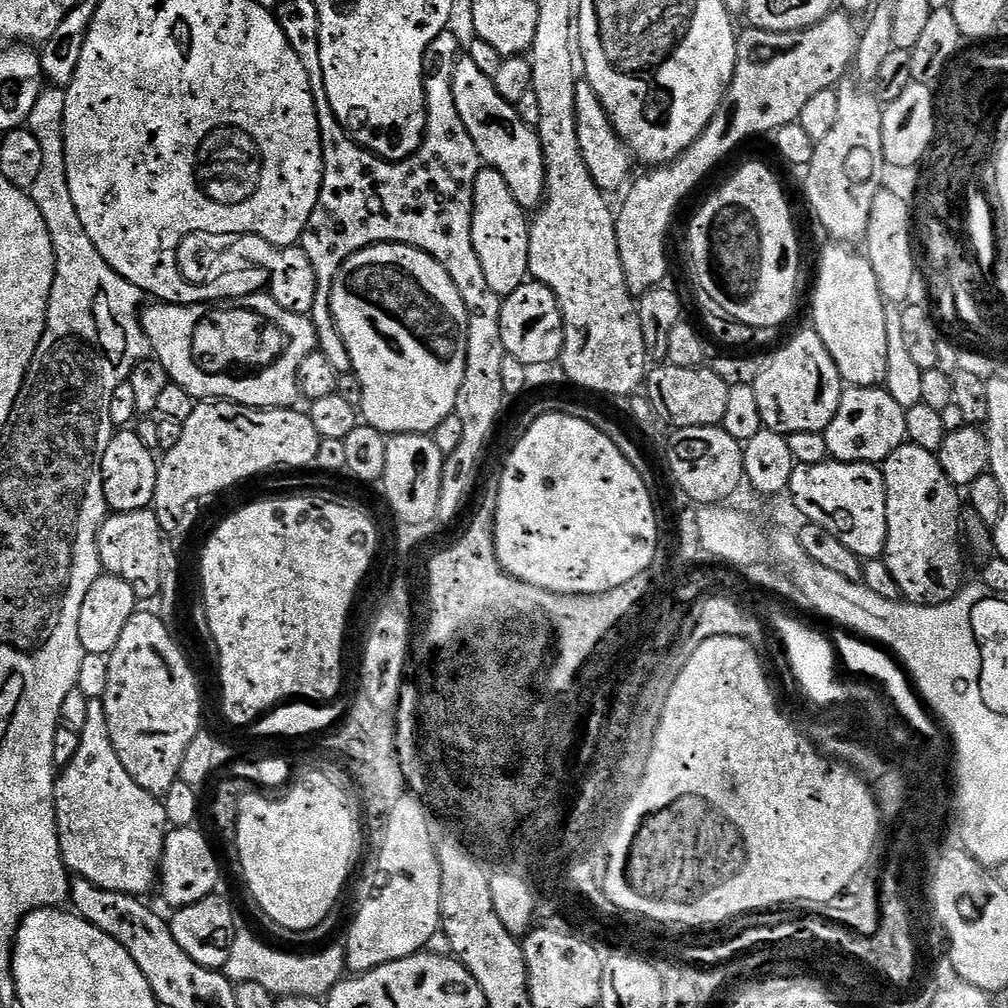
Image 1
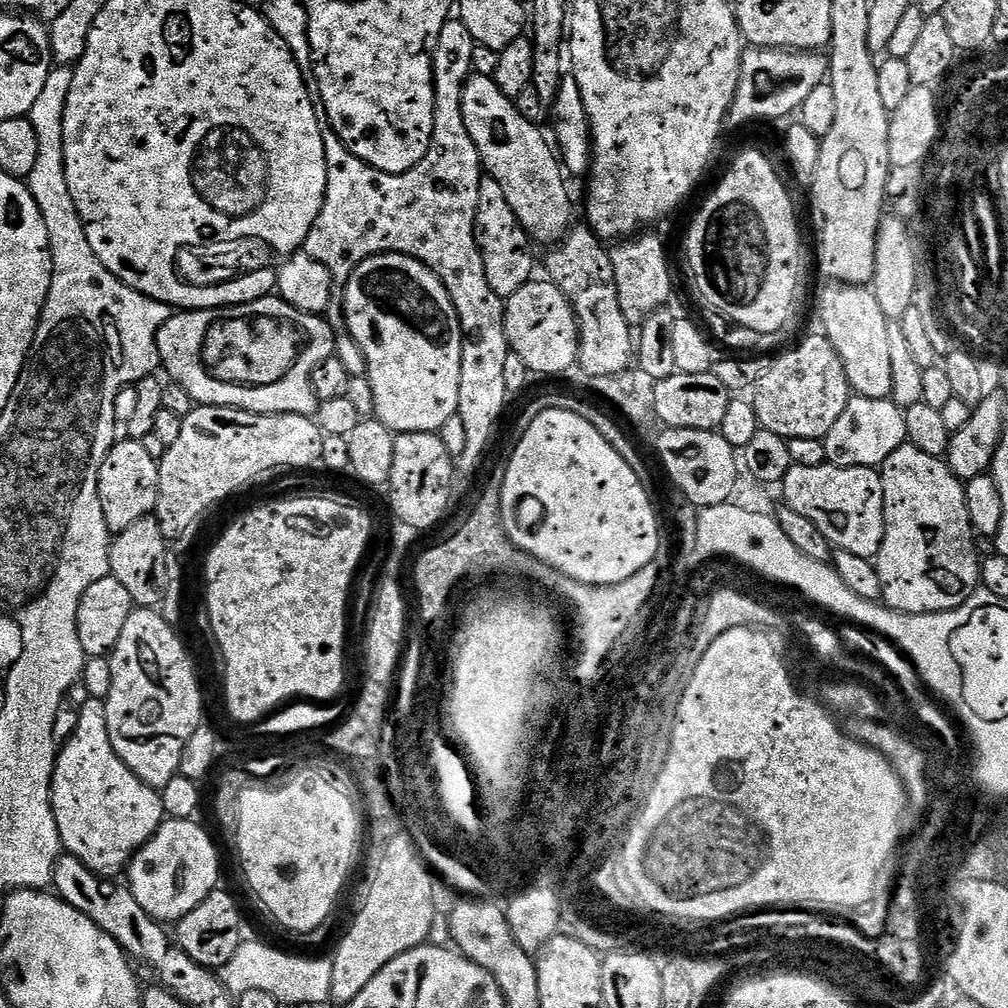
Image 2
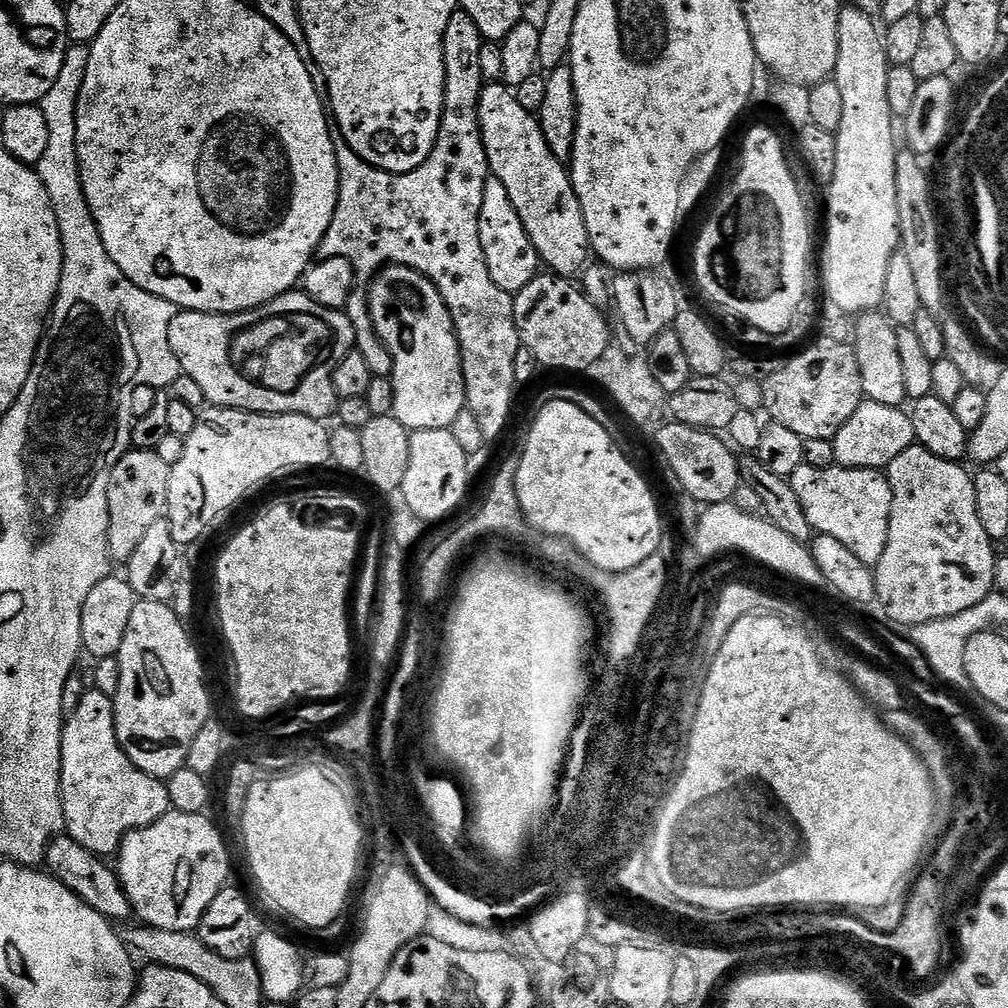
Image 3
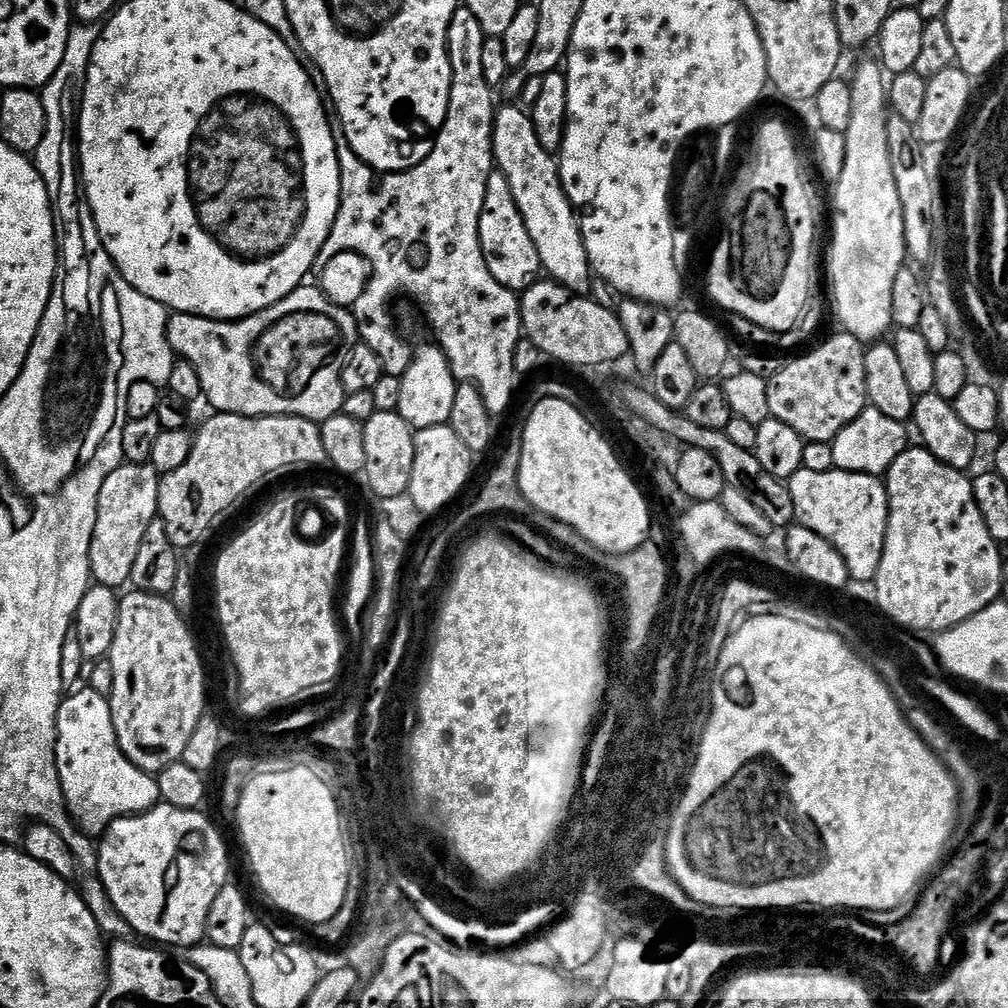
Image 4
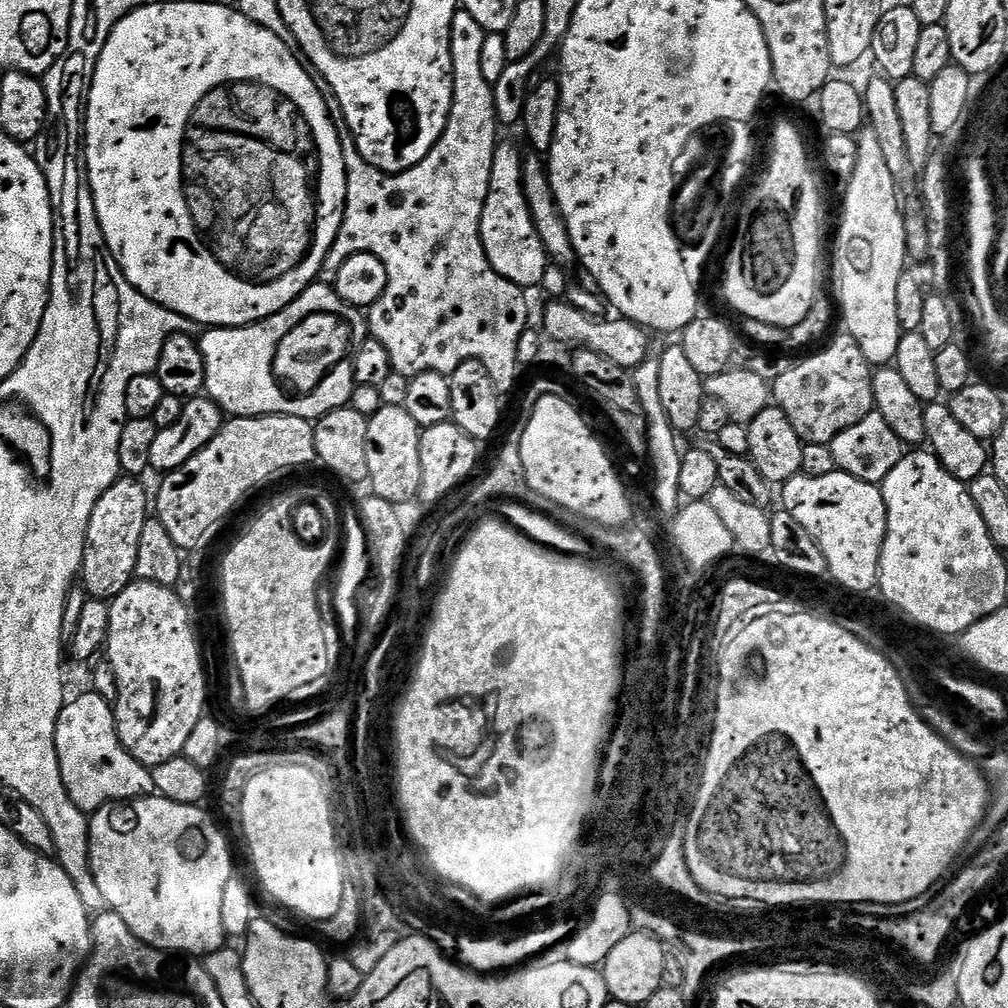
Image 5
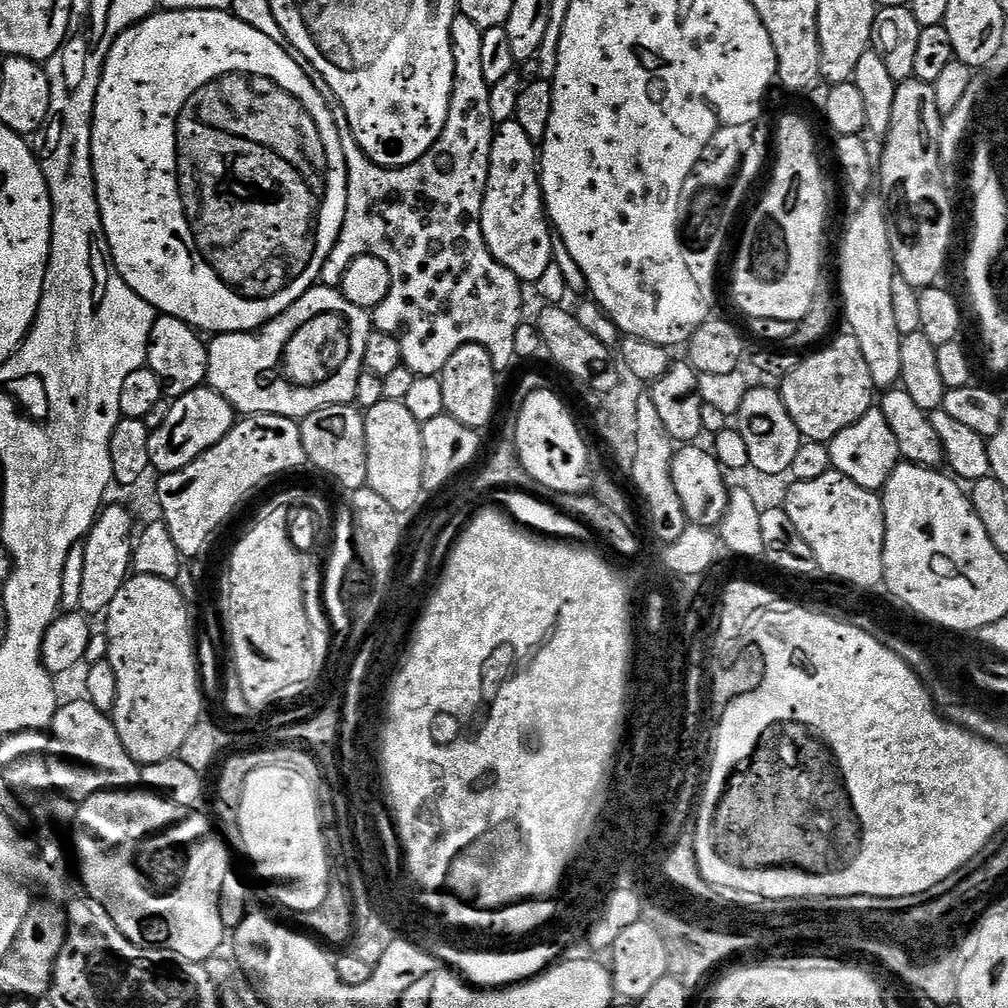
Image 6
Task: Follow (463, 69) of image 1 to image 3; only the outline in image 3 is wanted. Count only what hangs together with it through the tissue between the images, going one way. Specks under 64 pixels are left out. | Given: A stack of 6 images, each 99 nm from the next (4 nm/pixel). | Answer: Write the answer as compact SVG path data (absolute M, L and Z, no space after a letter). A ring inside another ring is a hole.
M503 82L485 83L478 106L480 133L488 159L488 171L506 186L522 226L540 255L540 263L549 273L565 278L585 271L590 260L586 218L578 202L578 194L565 161L550 154L546 138L542 138L539 119L516 101L516 94Z

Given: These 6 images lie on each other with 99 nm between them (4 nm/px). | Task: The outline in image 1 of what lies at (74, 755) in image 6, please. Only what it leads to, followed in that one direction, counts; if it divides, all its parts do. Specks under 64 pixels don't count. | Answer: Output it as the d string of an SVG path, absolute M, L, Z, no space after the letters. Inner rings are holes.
M103 700L89 701L89 714L86 717L86 724L84 728L79 729L81 746L78 748L76 756L66 766L62 768L56 781L56 825L60 828L60 851L58 853L59 859L64 859L64 864L70 871L79 879L89 880L94 882L94 886L98 886L107 892L121 892L122 894L130 894L131 896L138 896L141 898L147 897L147 892L157 887L160 878L160 863L164 858L164 840L168 837L170 825L166 818L166 810L163 803L157 797L153 796L151 792L142 790L142 786L138 786L138 782L134 782L134 778L130 778L130 774L126 770L126 766L122 766L122 762L116 753L114 742L110 738L110 730L106 722L106 710L104 709Z

